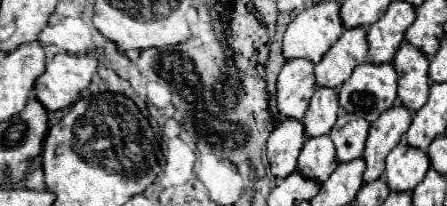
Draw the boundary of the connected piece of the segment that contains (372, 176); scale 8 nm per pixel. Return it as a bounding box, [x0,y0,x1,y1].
[362,104,412,182]

